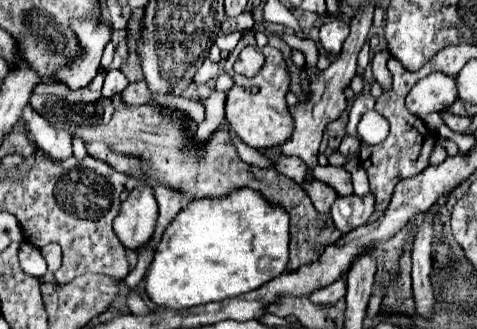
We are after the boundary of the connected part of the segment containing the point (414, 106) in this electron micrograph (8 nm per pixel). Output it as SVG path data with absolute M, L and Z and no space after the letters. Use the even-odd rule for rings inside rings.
M436 72L422 78L410 90L410 94L406 96L406 108L414 116L424 118L432 112L444 112L456 98L458 98L458 92L456 92L454 78L442 72Z

